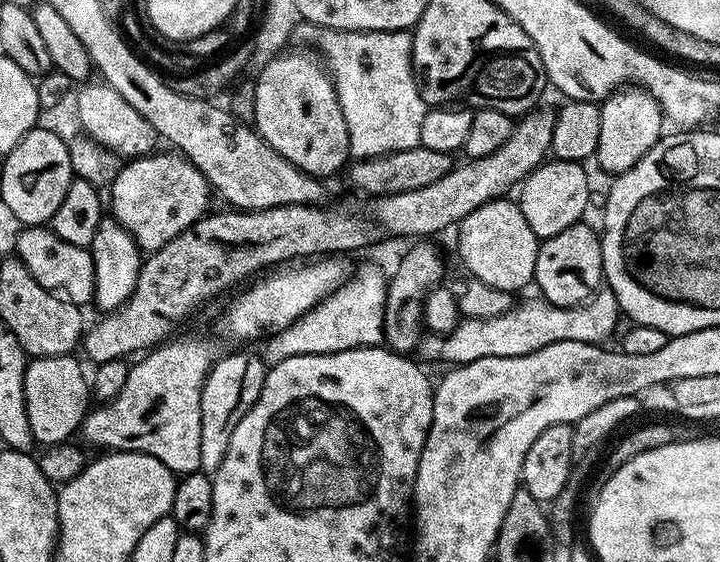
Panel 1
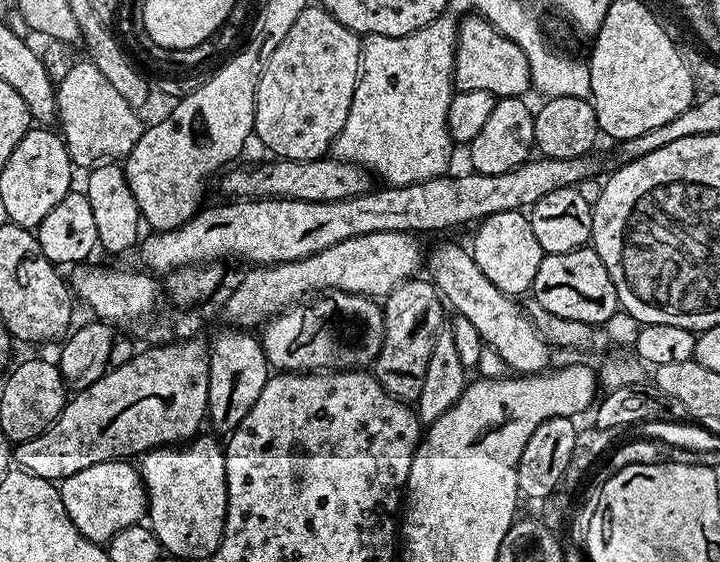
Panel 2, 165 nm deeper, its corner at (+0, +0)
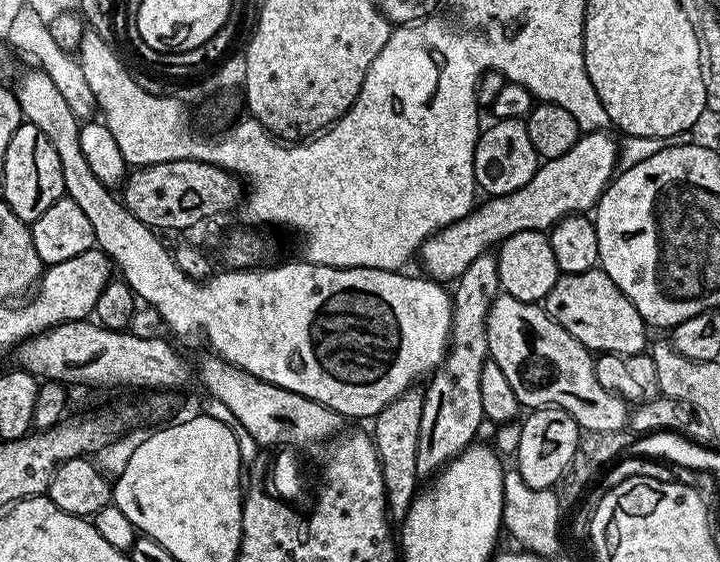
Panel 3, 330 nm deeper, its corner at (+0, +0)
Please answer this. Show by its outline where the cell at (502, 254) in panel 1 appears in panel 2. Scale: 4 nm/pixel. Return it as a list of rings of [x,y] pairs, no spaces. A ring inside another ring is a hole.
[[[520,210],[499,212],[479,221],[476,230],[470,251],[474,262],[478,262],[478,270],[482,270],[482,274],[486,274],[486,278],[508,296],[520,298],[523,292],[527,293],[546,255],[542,246],[538,246],[538,238],[534,238],[531,219]]]

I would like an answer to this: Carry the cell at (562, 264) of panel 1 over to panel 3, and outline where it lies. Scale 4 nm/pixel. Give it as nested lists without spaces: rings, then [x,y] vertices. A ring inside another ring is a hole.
[[[599,267],[559,276],[542,307],[593,354],[609,352],[633,356],[649,347],[649,325],[644,323],[642,314],[638,314],[634,302],[630,302],[630,298],[626,298],[626,294],[622,294]]]

